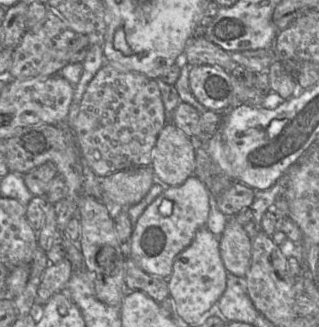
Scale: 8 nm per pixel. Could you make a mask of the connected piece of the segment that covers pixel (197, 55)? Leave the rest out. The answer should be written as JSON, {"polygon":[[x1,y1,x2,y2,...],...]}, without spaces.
{"polygon":[[205,35,200,37,191,37,182,59,178,62,180,67,183,65,212,65,227,70,233,71,238,64,236,64,230,56,230,53,222,49,217,44,209,41]]}

